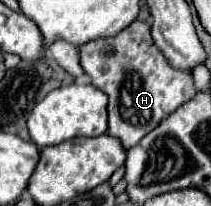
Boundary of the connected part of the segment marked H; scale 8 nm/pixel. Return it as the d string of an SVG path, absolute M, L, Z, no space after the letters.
M133 21L115 37L95 39L79 47L81 67L93 79L93 85L109 97L107 133L121 139L131 149L149 131L153 131L169 113L195 97L193 77L173 69L155 47L151 27L145 21Z

